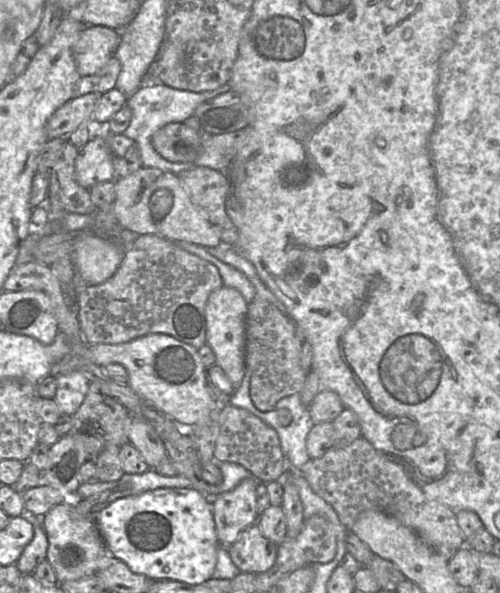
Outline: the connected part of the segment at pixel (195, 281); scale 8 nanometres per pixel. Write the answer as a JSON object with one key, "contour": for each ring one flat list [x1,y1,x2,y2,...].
{"contour":[[143,234,124,249,123,260,114,273,99,285,81,285,77,296,77,315,87,344,120,344,154,334,168,334,200,349,206,343,205,307,210,294,223,285,215,265,180,248,174,241]]}

